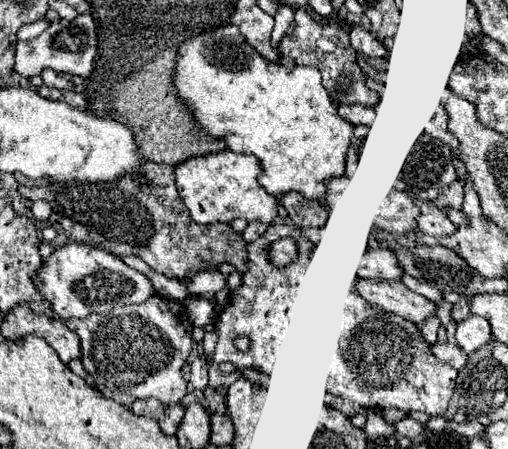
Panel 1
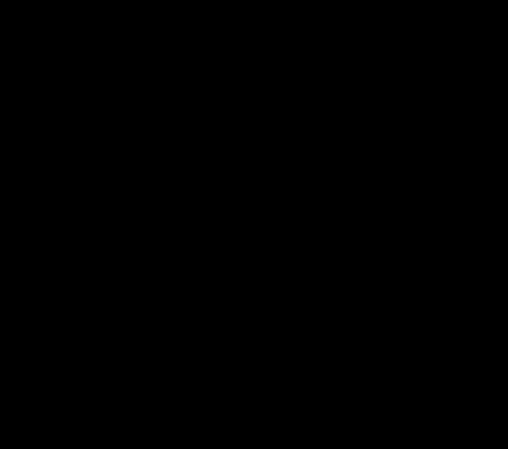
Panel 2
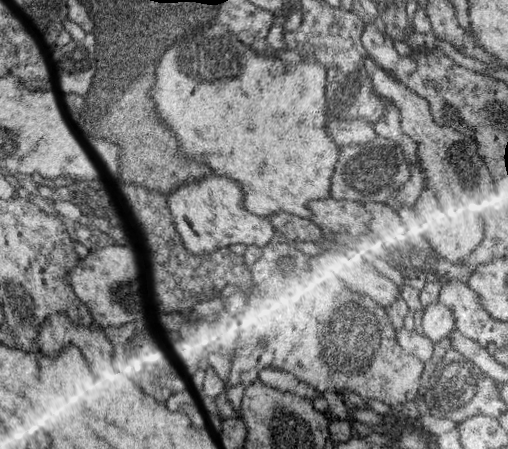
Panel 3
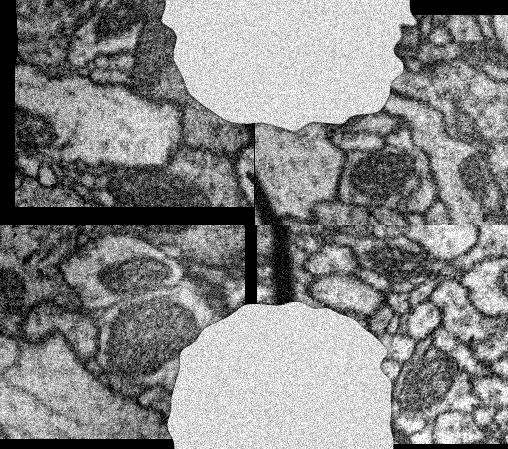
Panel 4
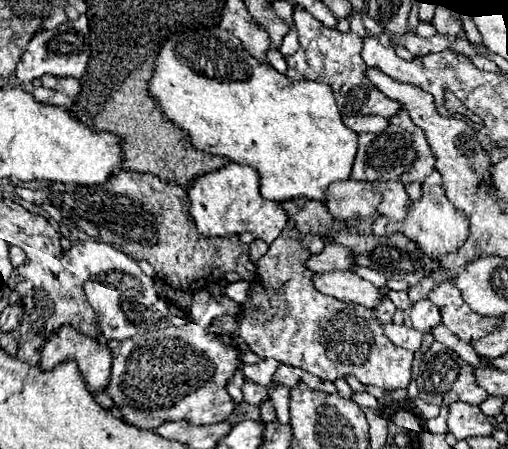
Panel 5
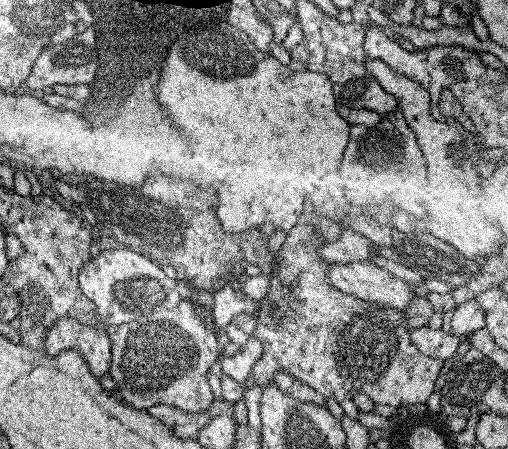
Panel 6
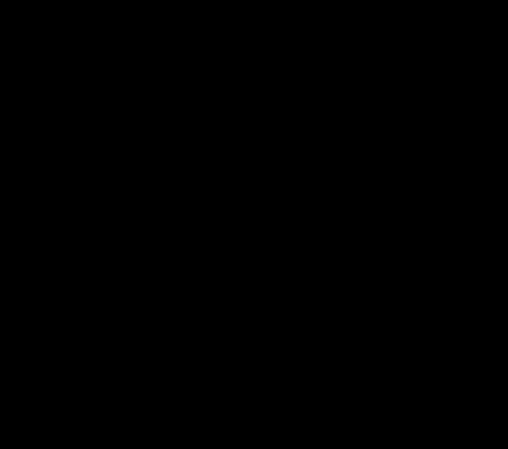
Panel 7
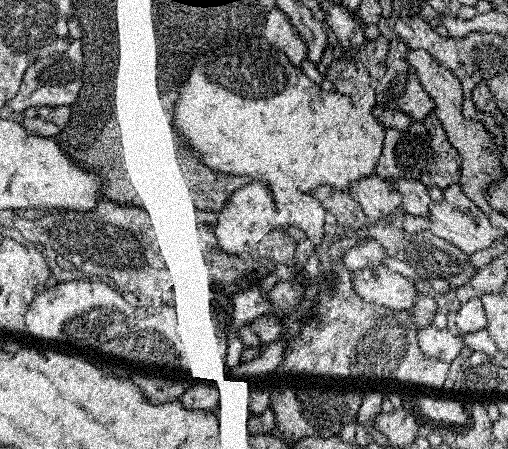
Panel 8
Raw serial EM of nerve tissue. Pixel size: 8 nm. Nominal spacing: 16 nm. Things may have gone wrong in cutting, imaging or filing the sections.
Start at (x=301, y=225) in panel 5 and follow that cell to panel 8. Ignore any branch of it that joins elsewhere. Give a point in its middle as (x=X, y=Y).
(x=347, y=212)

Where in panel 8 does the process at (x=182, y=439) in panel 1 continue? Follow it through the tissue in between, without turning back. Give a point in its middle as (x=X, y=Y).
(x=205, y=396)

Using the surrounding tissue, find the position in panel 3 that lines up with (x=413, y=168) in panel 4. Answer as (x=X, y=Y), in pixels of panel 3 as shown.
(x=401, y=159)

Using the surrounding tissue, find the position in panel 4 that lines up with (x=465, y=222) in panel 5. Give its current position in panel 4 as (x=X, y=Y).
(x=474, y=229)

